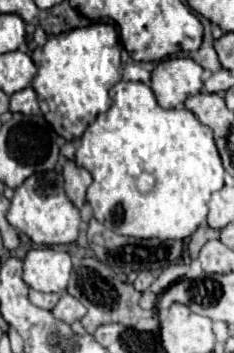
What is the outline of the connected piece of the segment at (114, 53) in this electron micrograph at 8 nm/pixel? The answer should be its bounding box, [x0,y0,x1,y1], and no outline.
[32,24,122,142]

